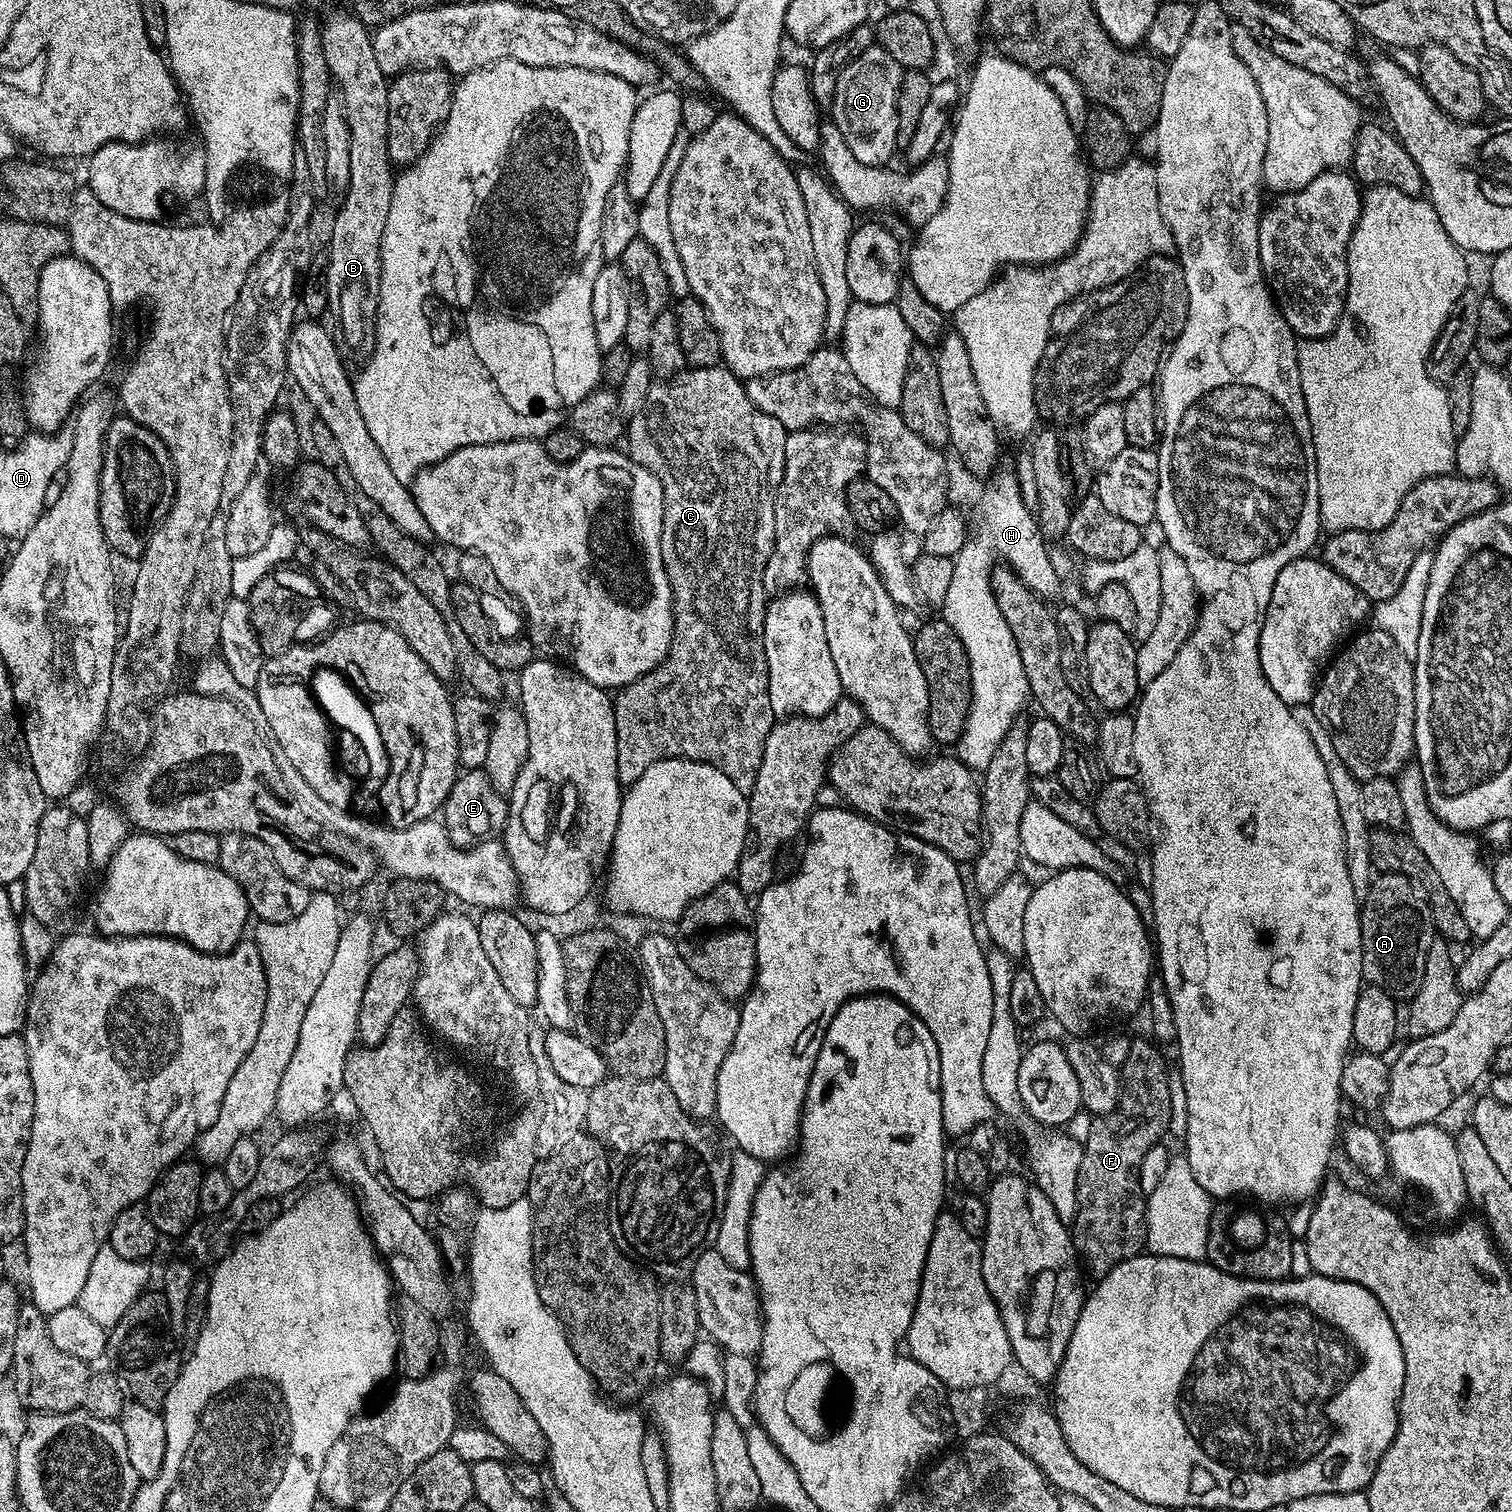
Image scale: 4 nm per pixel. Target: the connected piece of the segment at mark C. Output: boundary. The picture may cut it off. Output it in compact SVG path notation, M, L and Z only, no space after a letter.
M693 368L679 372L668 380L657 379L650 386L650 394L646 394L646 402L637 416L631 417L626 424L627 455L631 456L638 466L650 470L662 482L664 495L664 521L662 522L662 560L666 562L666 574L672 586L672 609L674 610L674 634L668 657L654 670L650 670L642 678L630 682L619 689L614 696L616 710L616 741L618 742L618 778L621 785L627 786L638 782L642 774L654 762L662 762L670 758L697 760L703 764L714 766L738 786L745 794L754 790L754 782L758 782L758 770L762 766L762 750L766 750L766 738L770 734L777 716L770 710L770 694L768 693L768 663L764 653L764 613L766 611L766 593L764 591L764 571L766 562L774 546L774 506L776 491L784 477L786 462L786 438L788 429L778 422L778 418L770 418L770 414L762 414L744 389L745 381L735 376L729 368Z

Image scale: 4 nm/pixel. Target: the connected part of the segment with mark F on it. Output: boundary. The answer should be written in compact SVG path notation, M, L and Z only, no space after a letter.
M1132 1040L1130 1054L1126 1054L1126 1062L1118 1068L1120 1100L1112 1111L1091 1121L1088 1137L1082 1140L1084 1153L1082 1166L1078 1166L1076 1218L1070 1231L1077 1257L1096 1278L1131 1256L1141 1255L1146 1244L1146 1193L1140 1185L1140 1167L1146 1150L1169 1135L1171 1114L1167 1085L1170 1066L1160 1048L1148 1040Z

